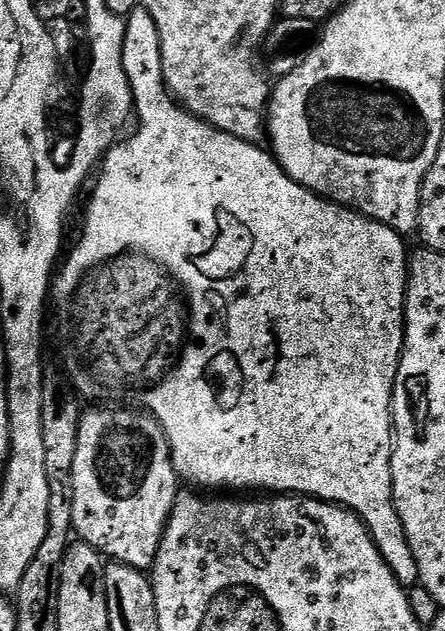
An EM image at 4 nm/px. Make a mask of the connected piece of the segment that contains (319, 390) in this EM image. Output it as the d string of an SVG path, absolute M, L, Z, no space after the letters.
M129 24L124 37L124 69L129 79L129 86L132 88L133 103L135 105L135 120L140 120L140 126L136 129L133 137L125 136L119 143L112 145L107 150L108 158L99 166L100 178L96 181L96 190L92 193L92 198L88 201L88 214L84 217L84 238L76 245L72 257L65 256L50 288L50 313L56 316L56 349L60 352L60 361L63 372L70 382L71 388L85 402L88 403L136 403L141 401L143 408L150 411L156 422L164 429L164 434L168 440L168 451L172 458L172 466L176 468L176 476L181 482L189 481L189 486L199 487L204 491L236 491L232 489L260 489L256 491L271 491L276 495L303 495L305 497L315 497L317 501L330 501L338 505L343 505L346 509L351 509L364 526L368 528L368 534L372 541L380 549L380 554L384 557L384 562L390 567L390 571L396 580L405 587L414 586L420 580L418 563L410 551L410 543L406 539L406 531L402 527L402 519L398 519L396 504L392 498L392 392L396 382L396 372L400 366L400 352L404 350L404 298L408 292L408 266L410 264L409 250L404 250L405 238L401 234L394 232L390 227L378 223L369 217L363 217L354 209L349 209L347 205L337 205L336 202L320 196L318 193L311 193L306 187L302 187L276 162L267 148L259 149L259 144L243 141L226 131L216 129L208 125L192 113L188 112L183 105L179 104L175 97L168 91L164 83L164 72L162 71L162 59L159 52L153 51L160 44L160 36L154 27L147 27L140 33L138 26Z

